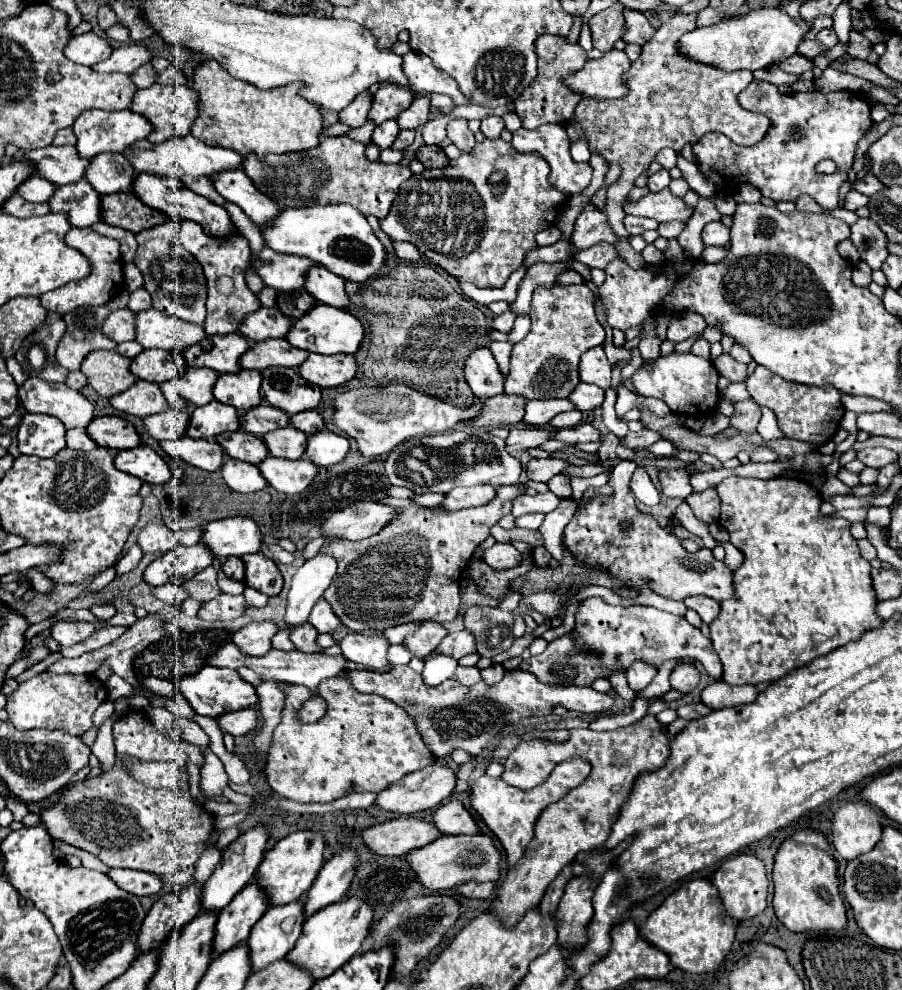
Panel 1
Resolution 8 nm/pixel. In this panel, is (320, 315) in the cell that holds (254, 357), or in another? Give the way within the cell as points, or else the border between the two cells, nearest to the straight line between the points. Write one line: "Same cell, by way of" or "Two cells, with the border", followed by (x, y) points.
Two cells, with the border (284, 338), (286, 341), (288, 341), (288, 343), (290, 343), (290, 345), (292, 345), (292, 347), (296, 347), (296, 349), (309, 352)

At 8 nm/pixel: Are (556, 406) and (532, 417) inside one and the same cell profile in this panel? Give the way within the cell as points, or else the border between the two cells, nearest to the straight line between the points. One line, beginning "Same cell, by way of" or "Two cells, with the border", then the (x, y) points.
Same cell, by way of (543, 408)

